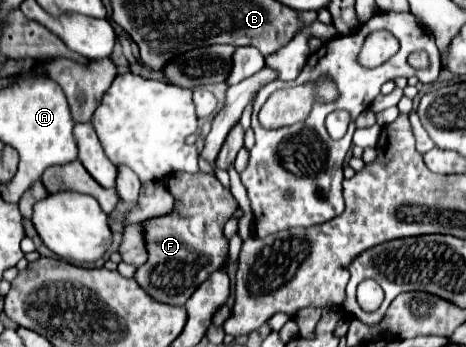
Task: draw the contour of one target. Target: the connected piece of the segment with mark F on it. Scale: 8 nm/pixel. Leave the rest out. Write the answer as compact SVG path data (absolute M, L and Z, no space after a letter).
M178 171L168 179L168 191L174 197L174 211L162 217L154 217L142 223L144 241L146 241L146 253L148 259L142 267L136 269L134 279L136 283L156 301L166 305L184 305L190 295L198 289L202 281L216 269L220 269L228 259L228 239L224 237L224 223L232 217L236 211L236 199L232 197L230 189L226 189L212 173L184 173Z

